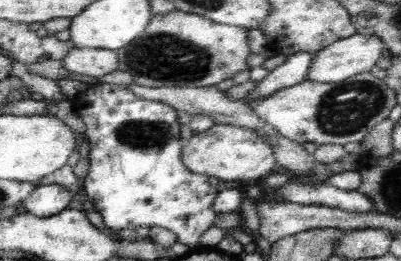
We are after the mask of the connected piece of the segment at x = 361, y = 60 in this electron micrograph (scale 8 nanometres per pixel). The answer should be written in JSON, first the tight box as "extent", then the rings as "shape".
{"extent":[306,32,384,84],"shape":[[[356,32],[353,36],[336,40],[333,44],[314,53],[313,61],[310,61],[309,69],[306,72],[306,79],[310,80],[310,83],[330,84],[342,82],[342,80],[363,72],[370,72],[382,56],[383,49],[384,44],[378,36],[365,36]]]}

